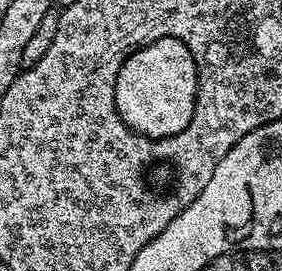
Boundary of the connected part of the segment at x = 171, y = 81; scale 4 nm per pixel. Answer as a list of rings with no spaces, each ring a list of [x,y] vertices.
[[[176,38],[157,39],[132,53],[116,78],[116,108],[135,133],[161,139],[182,133],[196,112],[198,68],[186,45]]]

